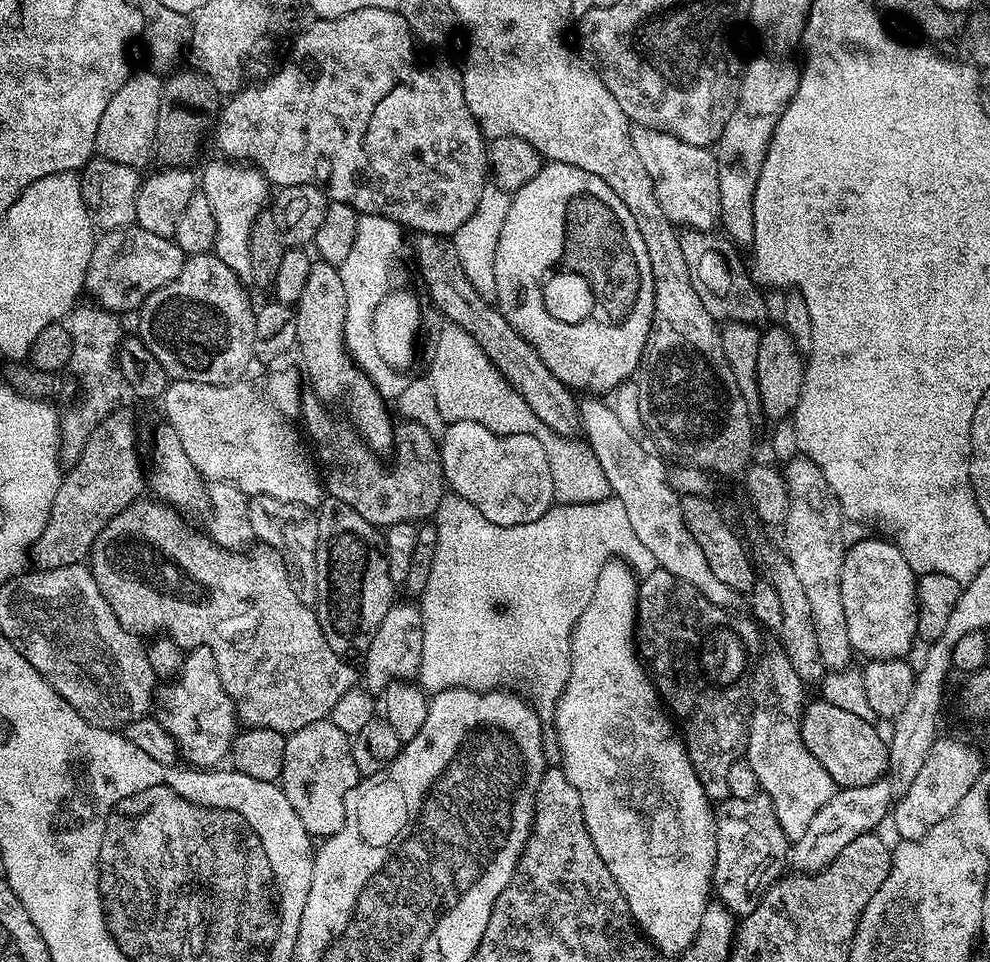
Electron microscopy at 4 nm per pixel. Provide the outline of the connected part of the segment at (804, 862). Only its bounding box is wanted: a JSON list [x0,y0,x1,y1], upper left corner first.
[790,778,894,874]

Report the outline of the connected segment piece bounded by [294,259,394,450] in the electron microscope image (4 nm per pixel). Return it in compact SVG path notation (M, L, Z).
M317 259L310 266L310 278L306 278L306 286L302 294L296 299L294 305L296 313L296 342L295 347L300 348L300 360L304 363L303 375L312 383L311 391L321 398L337 396L348 407L347 415L357 432L368 441L373 449L391 449L394 444L394 419L388 413L389 405L384 395L376 388L372 379L352 361L351 354L344 344L344 327L346 326L346 286L342 286L340 269L337 265L328 264L322 259Z

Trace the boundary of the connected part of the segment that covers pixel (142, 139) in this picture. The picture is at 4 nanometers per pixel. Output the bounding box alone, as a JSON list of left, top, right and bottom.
[95,70,164,166]

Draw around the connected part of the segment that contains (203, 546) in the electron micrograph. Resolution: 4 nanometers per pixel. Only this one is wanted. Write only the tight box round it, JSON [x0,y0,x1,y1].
[90,498,358,734]

